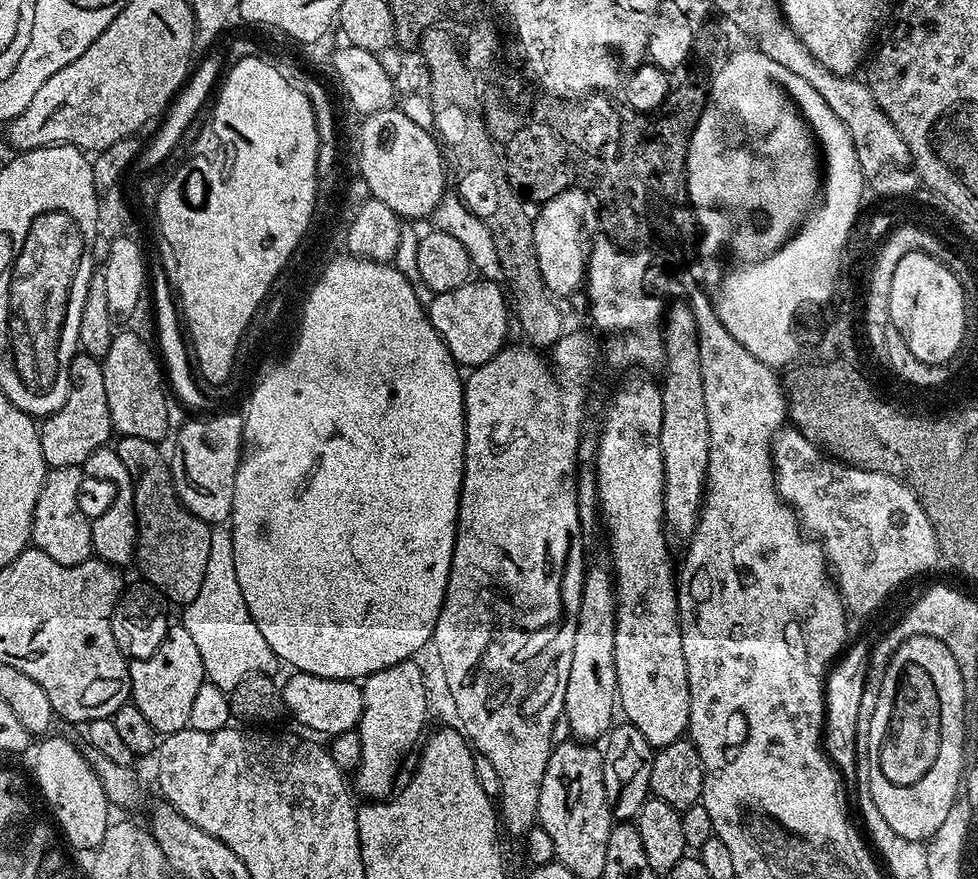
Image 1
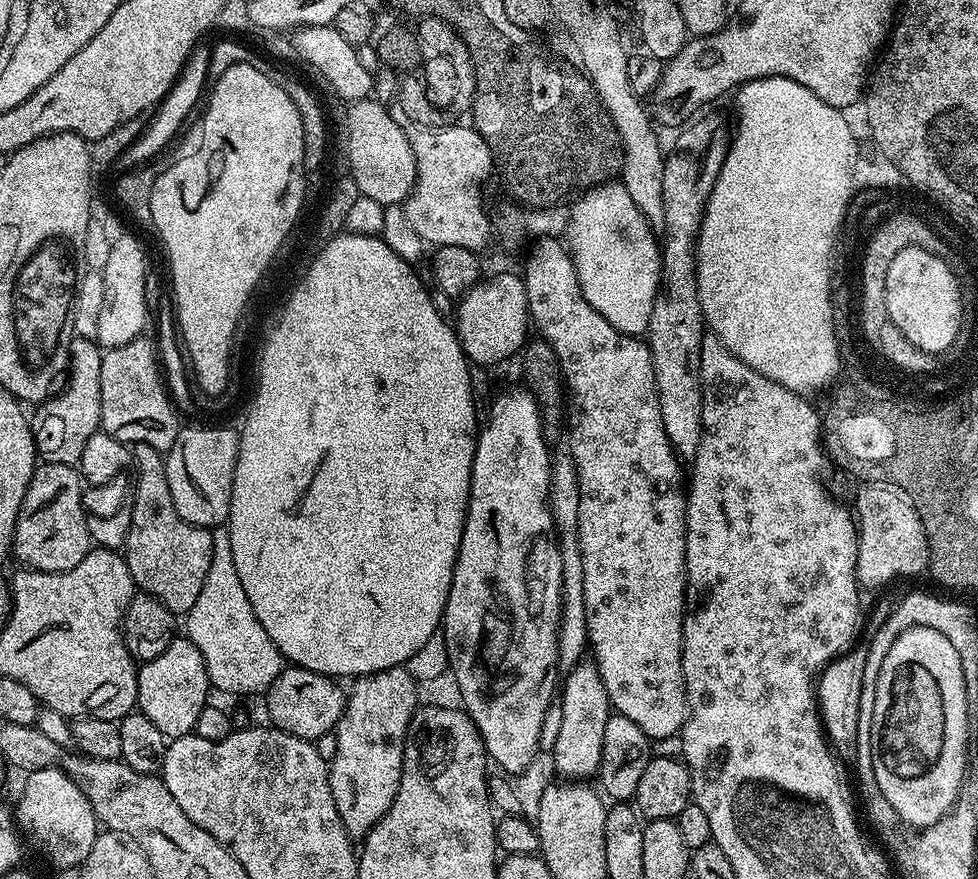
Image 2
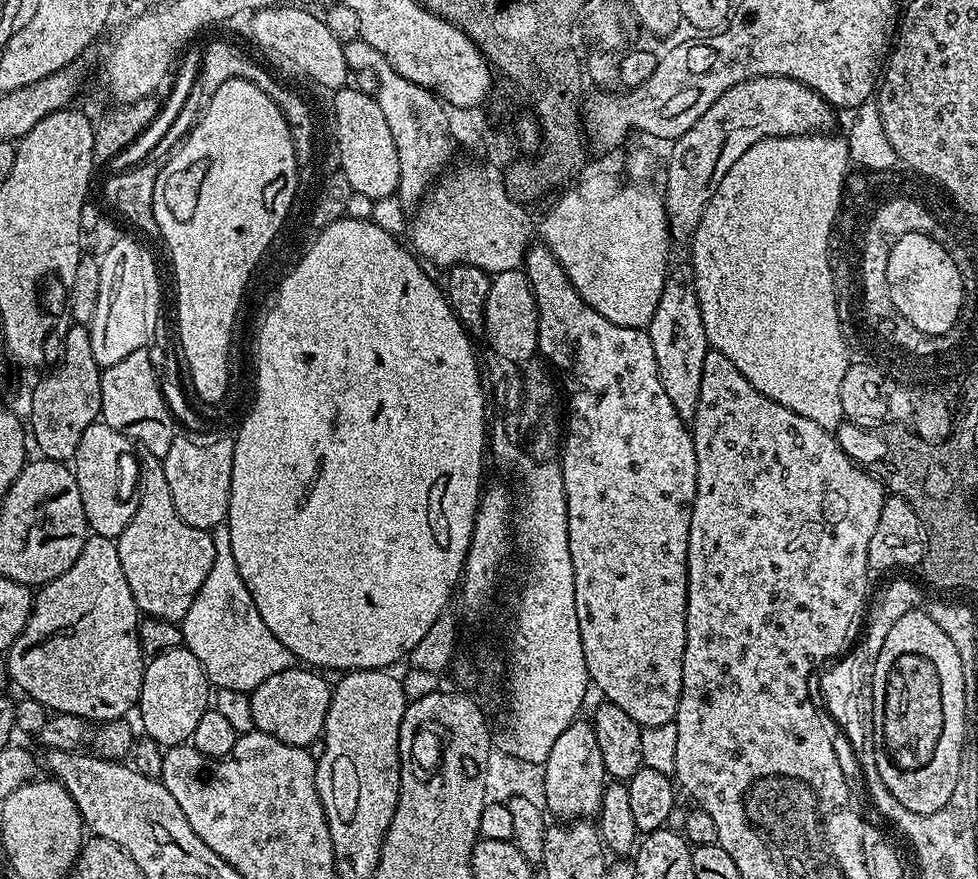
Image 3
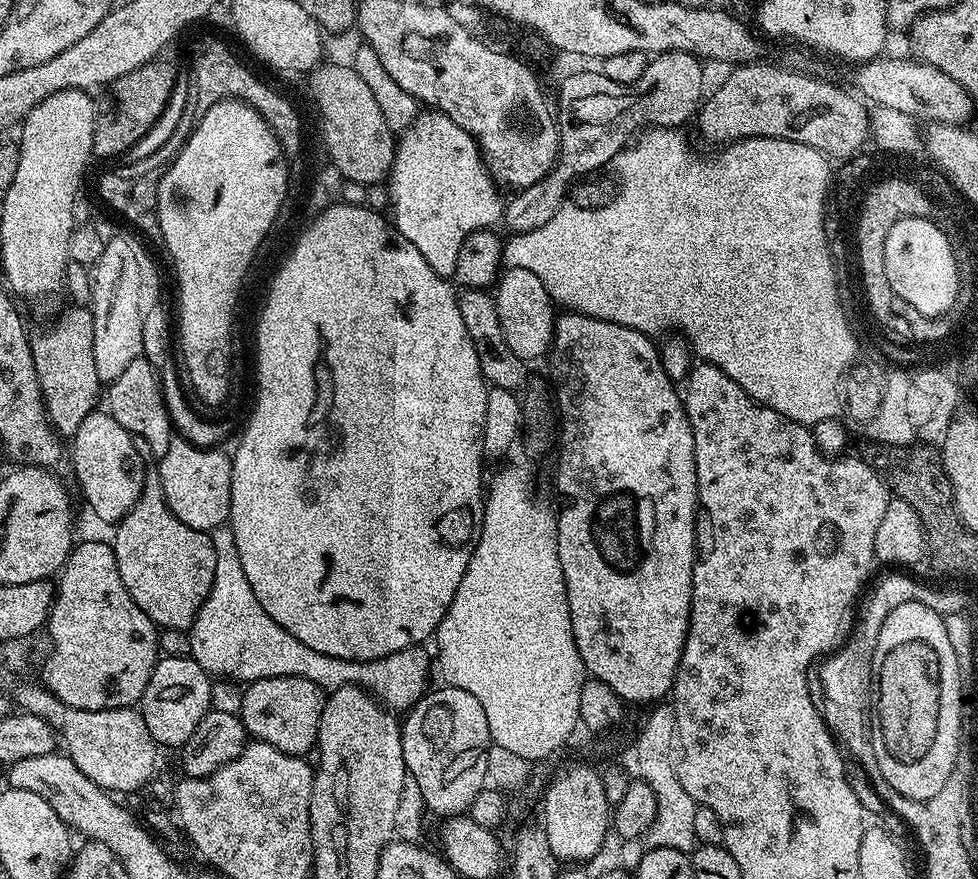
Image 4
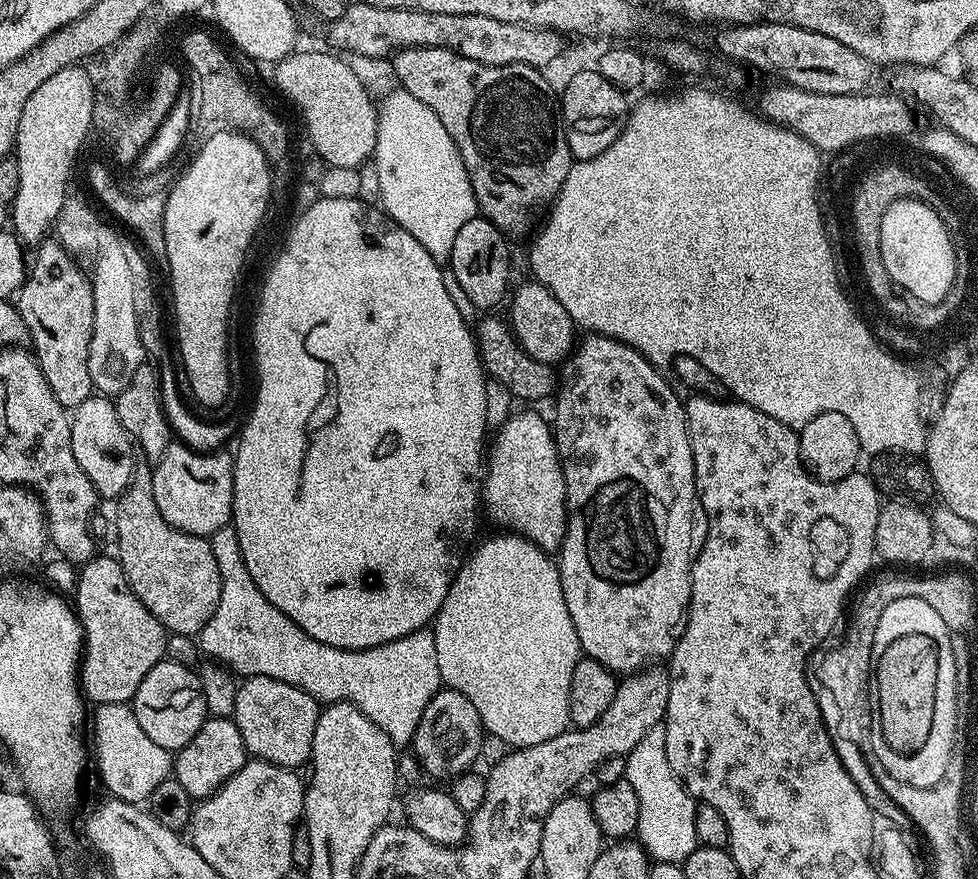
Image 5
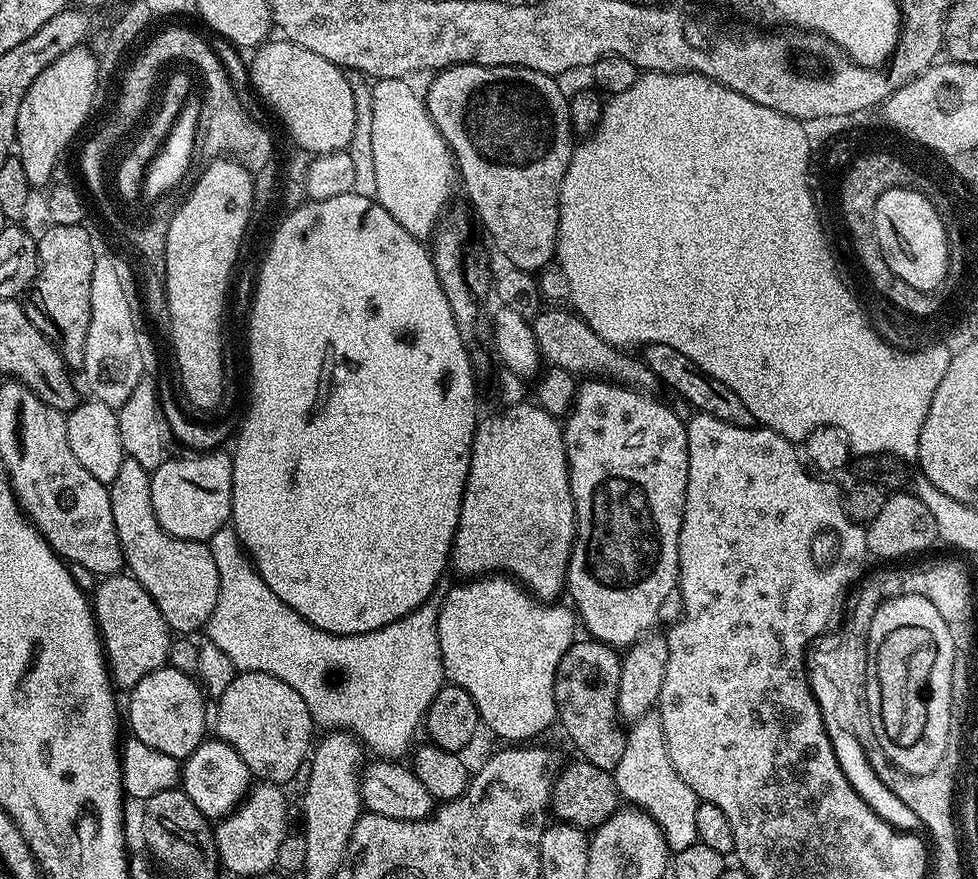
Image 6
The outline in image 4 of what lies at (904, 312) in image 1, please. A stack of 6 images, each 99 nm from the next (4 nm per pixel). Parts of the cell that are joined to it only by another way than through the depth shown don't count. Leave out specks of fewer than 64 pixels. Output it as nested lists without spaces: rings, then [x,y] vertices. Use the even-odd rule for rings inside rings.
[[[905,216],[890,226],[890,234],[886,234],[886,277],[896,299],[910,302],[919,314],[929,316],[951,304],[955,296],[955,273],[948,246],[935,220]]]

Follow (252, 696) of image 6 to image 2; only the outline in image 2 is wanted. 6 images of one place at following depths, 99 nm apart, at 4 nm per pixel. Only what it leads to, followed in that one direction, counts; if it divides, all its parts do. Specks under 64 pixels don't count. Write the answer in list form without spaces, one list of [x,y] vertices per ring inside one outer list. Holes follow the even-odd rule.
[[[295,666],[285,667],[278,678],[266,689],[268,696],[268,716],[275,727],[283,732],[294,734],[303,740],[319,741],[319,736],[324,736],[335,729],[342,718],[346,703],[345,689],[340,689],[335,679],[311,672],[305,668]]]

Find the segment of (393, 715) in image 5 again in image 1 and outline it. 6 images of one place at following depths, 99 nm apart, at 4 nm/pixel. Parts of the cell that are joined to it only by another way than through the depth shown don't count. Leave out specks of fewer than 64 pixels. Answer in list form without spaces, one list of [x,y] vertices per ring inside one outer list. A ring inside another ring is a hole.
[[[216,526],[210,534],[210,562],[206,562],[206,578],[202,578],[202,590],[198,598],[183,609],[182,626],[190,630],[198,654],[202,654],[202,666],[207,683],[231,693],[238,682],[246,682],[252,676],[271,673],[278,664],[270,650],[262,630],[250,618],[246,598],[242,598],[242,586],[238,586],[238,574],[234,574],[234,538],[231,527]]]

